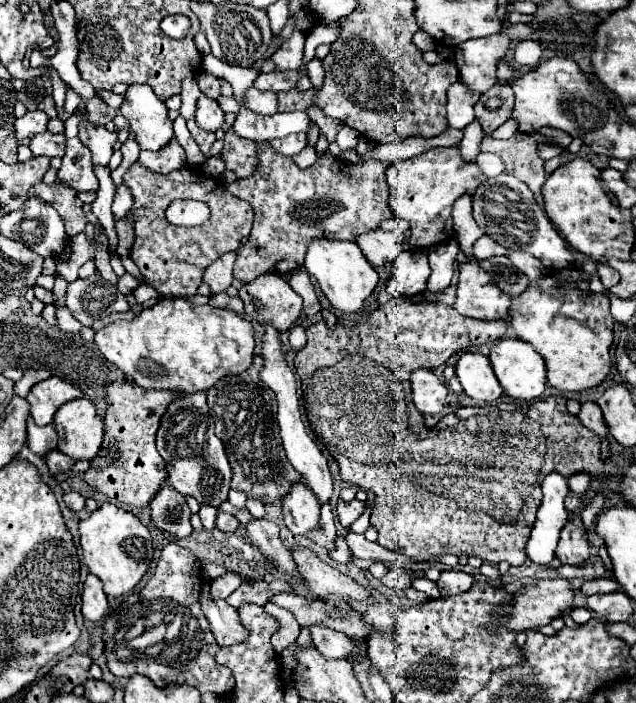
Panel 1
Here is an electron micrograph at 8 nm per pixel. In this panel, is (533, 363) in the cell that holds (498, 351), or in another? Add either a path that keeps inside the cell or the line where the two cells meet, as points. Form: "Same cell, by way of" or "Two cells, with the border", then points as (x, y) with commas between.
Same cell, by way of (516, 352)

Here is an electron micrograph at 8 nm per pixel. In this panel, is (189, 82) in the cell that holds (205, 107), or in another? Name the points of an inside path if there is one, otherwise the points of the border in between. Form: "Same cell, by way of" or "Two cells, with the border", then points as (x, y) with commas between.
Two cells, with the border (193, 120), (195, 115), (195, 104), (198, 100), (198, 97), (201, 94)

